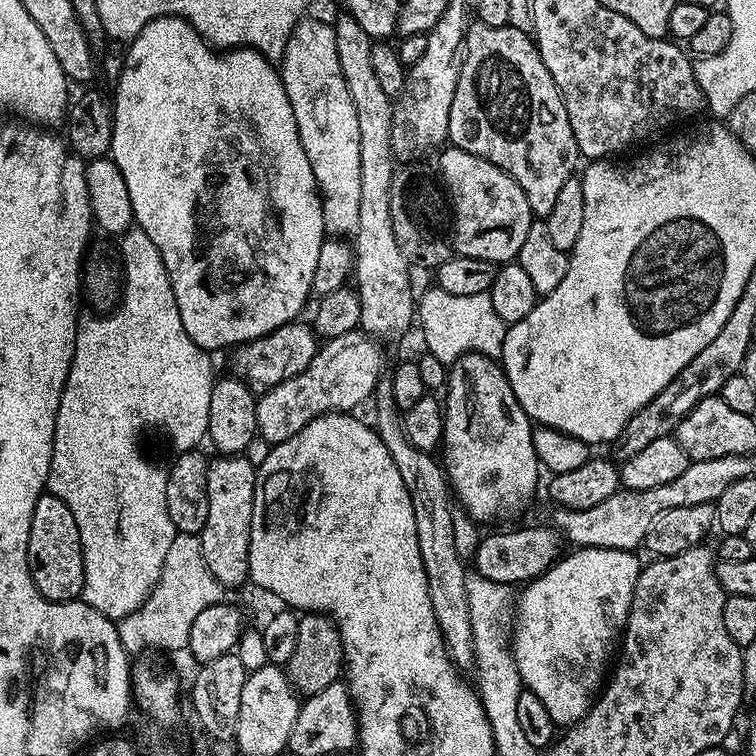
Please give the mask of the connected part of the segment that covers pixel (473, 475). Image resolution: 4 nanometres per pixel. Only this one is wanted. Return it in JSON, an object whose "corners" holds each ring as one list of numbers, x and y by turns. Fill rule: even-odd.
{"corners":[[512,387,478,388,478,392,480,398,468,434,450,434,452,468,446,474,454,474,451,487,469,512,465,513,483,525,491,520,512,520,531,506,542,465,532,442,533,421,514,398]]}

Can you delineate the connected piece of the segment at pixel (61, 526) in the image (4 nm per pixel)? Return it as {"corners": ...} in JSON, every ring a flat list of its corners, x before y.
{"corners":[[51,494,40,496,34,506,28,539,28,572,32,575,34,586,38,586,48,600,72,602,83,593,84,555,78,526,66,502]]}

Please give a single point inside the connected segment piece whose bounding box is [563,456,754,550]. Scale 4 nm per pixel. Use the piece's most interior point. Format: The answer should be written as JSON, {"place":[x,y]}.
{"place":[621,522]}

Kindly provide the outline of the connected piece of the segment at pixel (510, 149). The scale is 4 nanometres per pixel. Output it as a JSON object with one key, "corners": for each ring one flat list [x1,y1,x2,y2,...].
{"corners":[[479,22,467,25,454,102,450,102,448,140,451,147,486,158,491,164,510,174,510,178,514,178,514,182,522,186,533,217,546,218,554,207,554,201,558,199,558,190,562,190,566,178,577,171,576,159,582,148,574,142,564,99,560,97,550,70,546,70,542,62,540,51,536,49,536,41,525,32,515,26,486,26]]}

